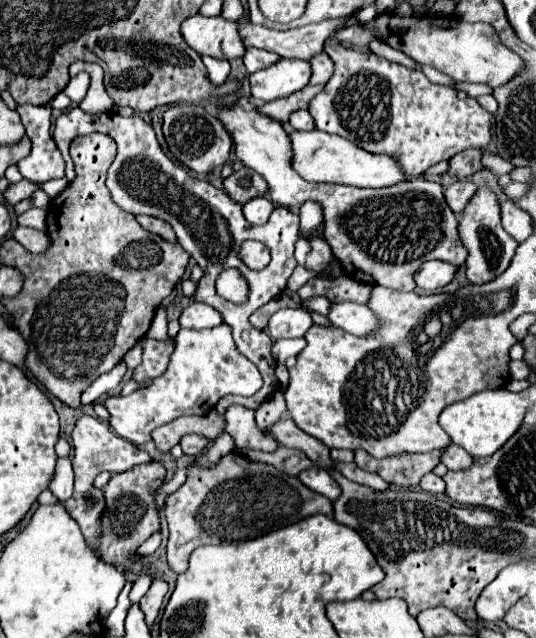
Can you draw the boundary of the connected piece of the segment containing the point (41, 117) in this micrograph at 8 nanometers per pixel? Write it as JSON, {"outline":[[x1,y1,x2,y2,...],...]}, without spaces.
{"outline":[[18,106,18,114,26,128,26,136,32,140,32,152,20,160,20,174,34,184,44,184,54,178,64,178,64,158,52,140,52,106]]}

